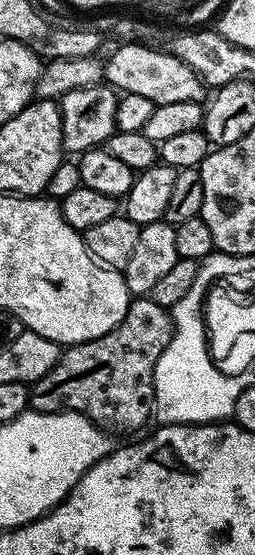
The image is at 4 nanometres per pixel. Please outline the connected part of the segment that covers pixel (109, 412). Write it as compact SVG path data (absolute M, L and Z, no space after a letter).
M140 296L129 301L126 316L110 332L89 342L69 345L60 358L34 383L30 390L30 406L37 414L59 414L71 412L85 414L101 430L113 435L124 434L127 430L140 430L151 419L156 405L156 365L162 352L172 339L174 323L171 313L158 305L150 296Z

